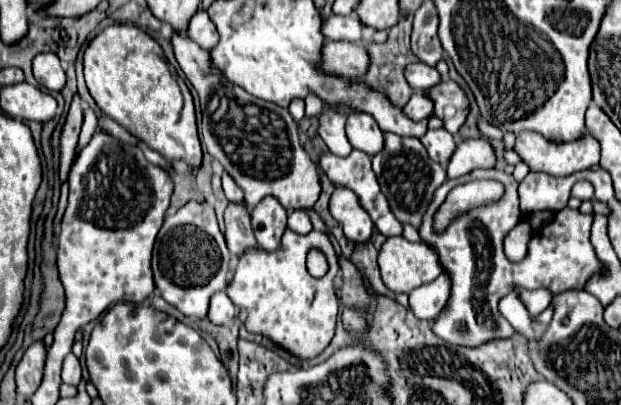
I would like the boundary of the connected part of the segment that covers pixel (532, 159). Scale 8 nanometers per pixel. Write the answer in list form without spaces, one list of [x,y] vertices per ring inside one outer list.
[[[523,131],[523,133],[517,135],[513,149],[521,157],[521,161],[529,165],[531,171],[541,171],[541,173],[547,173],[547,175],[553,175],[553,177],[571,175],[571,173],[583,171],[583,169],[599,163],[597,141],[593,141],[593,137],[589,137],[587,133],[585,133],[583,139],[571,141],[571,143],[551,143],[551,141],[543,139],[541,135],[533,133],[533,131]]]

